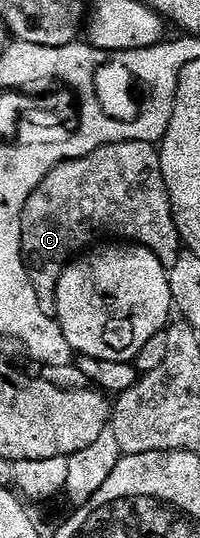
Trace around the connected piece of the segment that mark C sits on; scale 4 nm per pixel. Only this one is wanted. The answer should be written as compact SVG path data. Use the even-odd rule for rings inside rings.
M143 141L112 143L95 149L95 153L87 157L67 159L51 169L51 173L47 173L47 177L43 177L41 184L33 190L31 197L27 197L21 223L22 257L25 259L31 284L35 287L35 297L39 297L43 313L51 316L57 314L57 286L65 268L98 241L128 241L130 244L146 247L148 251L155 253L155 257L159 257L159 261L167 269L173 267L183 254L181 235L173 220L173 210L169 204L161 168L161 152L154 144Z

